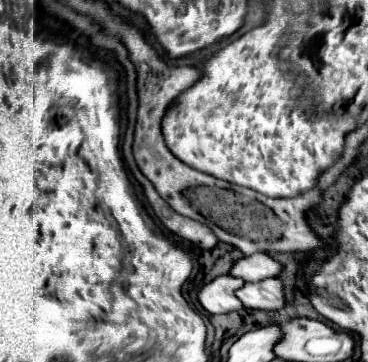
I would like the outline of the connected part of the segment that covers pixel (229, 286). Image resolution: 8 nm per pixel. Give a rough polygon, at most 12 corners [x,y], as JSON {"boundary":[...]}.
{"boundary":[[216,277],[198,299],[208,313],[240,311],[244,281]]}

